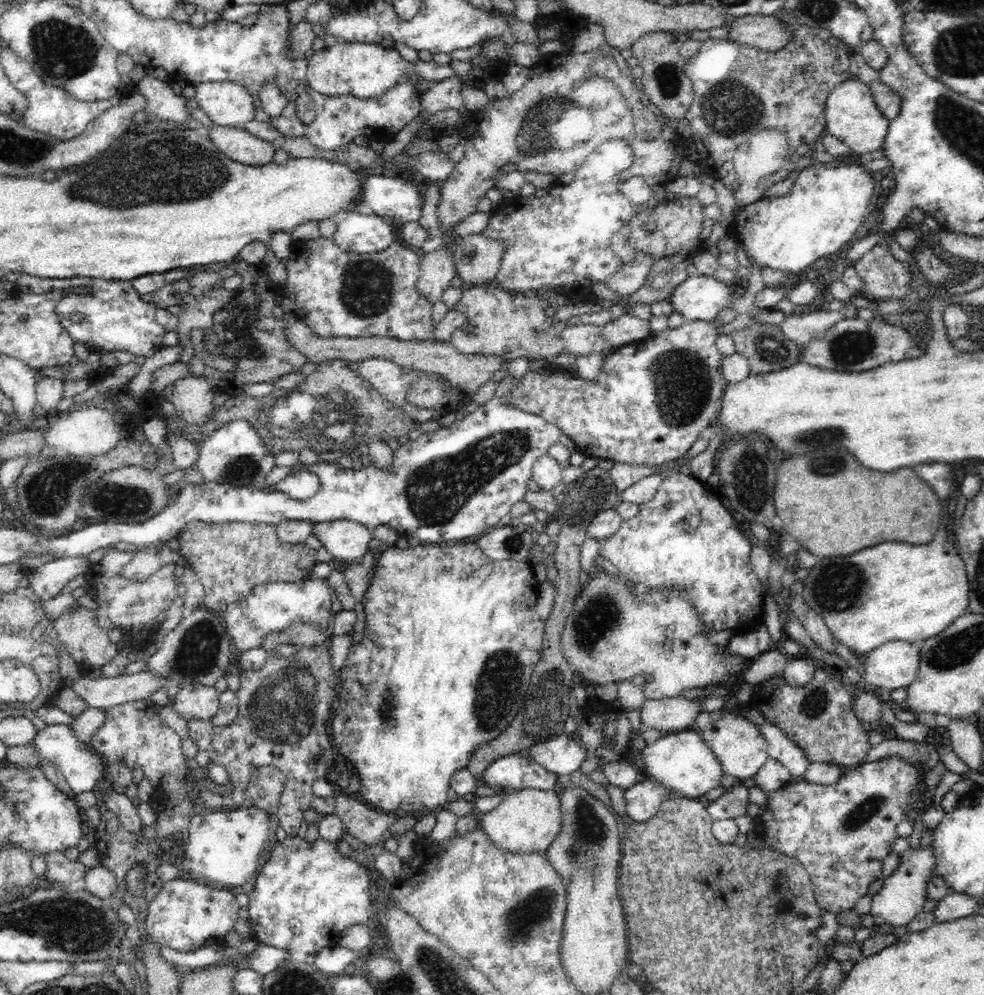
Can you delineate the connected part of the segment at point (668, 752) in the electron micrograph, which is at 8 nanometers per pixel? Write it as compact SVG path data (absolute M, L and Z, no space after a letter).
M684 729L674 733L663 734L657 741L647 744L641 750L639 762L642 775L663 782L672 794L703 799L706 792L721 785L724 771L721 761L714 756L709 744L702 742L702 735L696 729Z

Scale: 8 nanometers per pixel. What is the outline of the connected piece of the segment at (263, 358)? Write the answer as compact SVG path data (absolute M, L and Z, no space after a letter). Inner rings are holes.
M238 258L216 272L200 267L189 277L189 289L180 301L178 318L179 346L182 347L179 362L189 367L192 377L204 378L203 361L196 357L191 338L194 328L205 333L204 348L213 356L222 356L236 365L236 381L233 384L211 384L214 393L240 391L244 385L272 383L272 380L289 373L300 373L307 363L306 357L294 349L286 339L286 321L272 315L276 294L284 293L269 278L262 264L252 265ZM240 274L242 283L236 290L227 290L222 282L229 276Z

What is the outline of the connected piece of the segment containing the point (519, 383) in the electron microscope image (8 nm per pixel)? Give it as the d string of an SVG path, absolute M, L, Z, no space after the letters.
M686 320L682 326L678 328L667 328L664 332L652 335L648 339L637 341L622 347L615 348L613 352L603 360L602 372L600 372L600 380L598 384L590 384L582 378L576 378L572 374L568 374L566 370L542 370L542 372L528 373L520 380L516 380L514 388L510 390L510 396L504 398L504 405L506 407L518 408L524 412L536 413L537 416L542 416L548 421L553 421L558 425L558 428L562 429L562 434L570 436L575 442L575 450L582 452L586 457L594 456L594 458L602 460L613 460L614 462L622 462L626 464L633 464L633 466L663 466L665 462L682 458L684 454L688 452L688 449L696 442L696 439L700 435L706 434L706 428L710 427L716 422L718 416L722 412L722 403L725 400L725 388L728 385L724 375L722 375L722 358L724 356L716 348L716 338L720 336L718 326L716 326L716 320L703 320L703 321L688 321Z

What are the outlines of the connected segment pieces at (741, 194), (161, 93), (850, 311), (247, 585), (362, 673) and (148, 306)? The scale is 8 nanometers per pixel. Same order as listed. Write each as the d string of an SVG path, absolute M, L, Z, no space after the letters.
M764 129L757 133L740 145L732 158L732 165L738 178L738 187L732 191L736 204L742 208L764 198L762 192L756 188L758 180L772 171L780 171L785 166L790 153L787 139L778 129Z
M149 73L134 86L147 100L145 106L147 115L172 120L172 122L176 122L177 126L186 128L186 120L189 116L188 105L186 105L181 95L172 91L169 81L164 82L152 77L152 74Z
M850 303L848 308L844 310L827 310L827 311L814 311L811 313L794 313L787 315L780 328L782 333L788 340L794 342L802 352L804 346L812 340L812 338L822 338L826 329L834 324L835 321L845 318L857 318L857 306Z
M194 520L180 531L178 536L179 553L194 569L204 587L203 608L221 613L232 603L244 600L257 584L270 581L299 581L308 577L317 563L316 550L305 545L304 541L282 541L274 525L238 521L206 522Z
M476 540L464 541L464 542L454 542L450 544L419 544L417 546L402 548L400 546L390 547L387 550L380 551L378 557L378 563L373 568L374 576L368 580L368 588L364 594L364 614L366 614L366 628L363 631L363 638L359 643L350 646L350 650L345 660L344 666L338 671L338 698L340 702L336 714L334 714L334 719L332 720L332 741L334 742L334 747L336 748L336 753L338 754L339 760L346 760L351 764L349 767L349 773L353 771L353 774L357 774L360 781L360 786L355 789L355 794L360 800L365 802L368 806L372 808L377 808L378 811L385 811L386 813L394 813L396 815L413 815L413 816L425 816L428 813L434 813L439 809L444 809L447 803L451 800L451 786L450 779L452 778L454 772L457 770L466 768L469 760L472 758L474 751L480 748L482 744L486 744L487 741L494 740L496 736L500 736L508 726L510 722L514 720L516 714L520 708L522 708L523 700L526 698L527 688L530 684L532 672L536 668L536 664L539 662L539 658L542 656L542 642L544 636L544 628L546 622L539 618L536 611L536 602L538 600L538 584L539 581L534 576L533 566L527 561L517 560L511 558L510 560L492 560L486 553L478 546Z
M22 273L16 284L21 292L28 294L44 294L56 290L91 286L93 295L82 297L70 293L62 297L55 306L59 323L66 329L74 343L82 342L90 350L102 349L105 353L114 351L130 352L136 356L153 356L165 348L163 338L164 327L154 319L157 305L153 301L144 302L140 293L133 287L132 280L104 280L103 278L38 278Z

